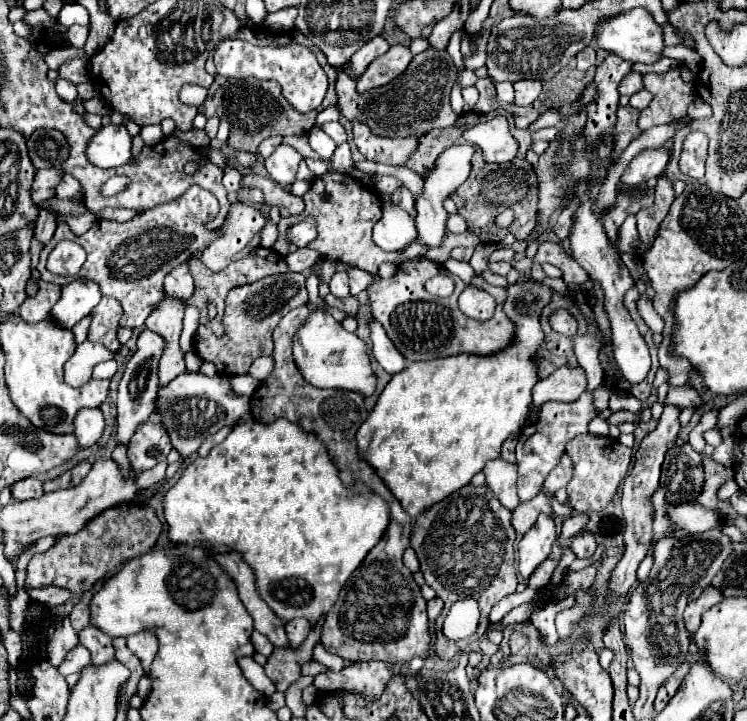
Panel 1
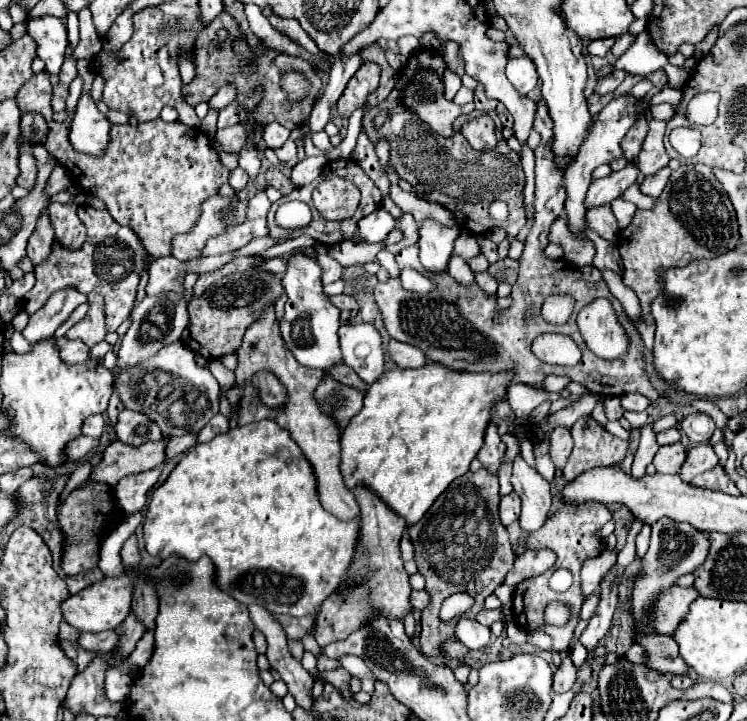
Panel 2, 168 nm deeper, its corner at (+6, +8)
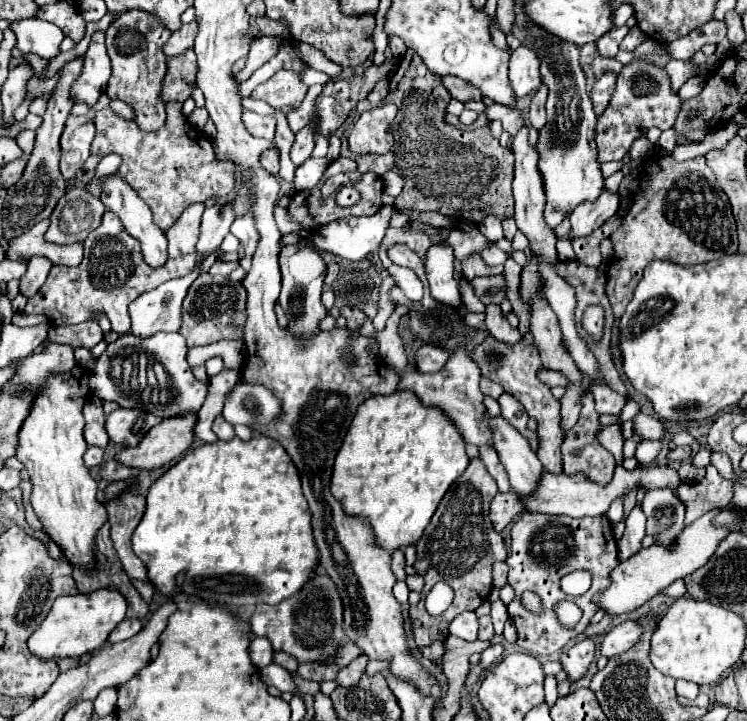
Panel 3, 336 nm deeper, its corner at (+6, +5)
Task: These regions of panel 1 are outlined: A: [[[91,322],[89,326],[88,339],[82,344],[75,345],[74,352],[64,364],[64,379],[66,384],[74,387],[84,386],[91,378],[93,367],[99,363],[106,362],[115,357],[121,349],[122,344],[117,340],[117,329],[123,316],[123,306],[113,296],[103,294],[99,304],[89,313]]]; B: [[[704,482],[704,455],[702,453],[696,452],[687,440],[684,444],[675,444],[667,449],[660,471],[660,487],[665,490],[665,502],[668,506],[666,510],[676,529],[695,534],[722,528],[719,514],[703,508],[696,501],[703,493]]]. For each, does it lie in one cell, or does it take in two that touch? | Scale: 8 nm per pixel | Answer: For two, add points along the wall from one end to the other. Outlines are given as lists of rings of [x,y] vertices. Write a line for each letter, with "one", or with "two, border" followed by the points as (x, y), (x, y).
A: two, border (88, 338), (90, 341), (100, 343), (114, 355)
B: two, border (695, 502), (678, 503), (668, 507)

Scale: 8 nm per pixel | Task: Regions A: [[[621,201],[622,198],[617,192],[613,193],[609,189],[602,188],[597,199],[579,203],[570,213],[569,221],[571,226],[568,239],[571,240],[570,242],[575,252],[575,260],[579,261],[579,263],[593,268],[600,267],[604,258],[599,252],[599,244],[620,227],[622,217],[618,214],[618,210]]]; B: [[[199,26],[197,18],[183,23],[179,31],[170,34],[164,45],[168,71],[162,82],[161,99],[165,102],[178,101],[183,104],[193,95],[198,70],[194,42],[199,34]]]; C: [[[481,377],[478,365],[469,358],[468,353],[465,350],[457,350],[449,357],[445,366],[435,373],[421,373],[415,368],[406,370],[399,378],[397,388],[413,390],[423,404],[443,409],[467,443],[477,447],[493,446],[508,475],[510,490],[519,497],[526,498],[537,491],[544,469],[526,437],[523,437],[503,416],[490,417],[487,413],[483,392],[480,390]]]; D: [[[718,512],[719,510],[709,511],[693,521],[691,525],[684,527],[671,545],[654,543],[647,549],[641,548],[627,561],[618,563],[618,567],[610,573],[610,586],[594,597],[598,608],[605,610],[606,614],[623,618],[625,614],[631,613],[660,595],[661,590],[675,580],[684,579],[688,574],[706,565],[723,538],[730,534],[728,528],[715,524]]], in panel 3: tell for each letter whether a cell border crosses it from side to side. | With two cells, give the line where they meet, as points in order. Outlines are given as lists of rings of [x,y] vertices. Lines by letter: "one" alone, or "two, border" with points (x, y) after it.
A: two, border (617, 214), (615, 213), (605, 220), (591, 233), (582, 237), (575, 237), (571, 240)
B: two, border (193, 48), (190, 47), (181, 54), (168, 58)
C: two, border (490, 417), (492, 431), (492, 445)
D: one

